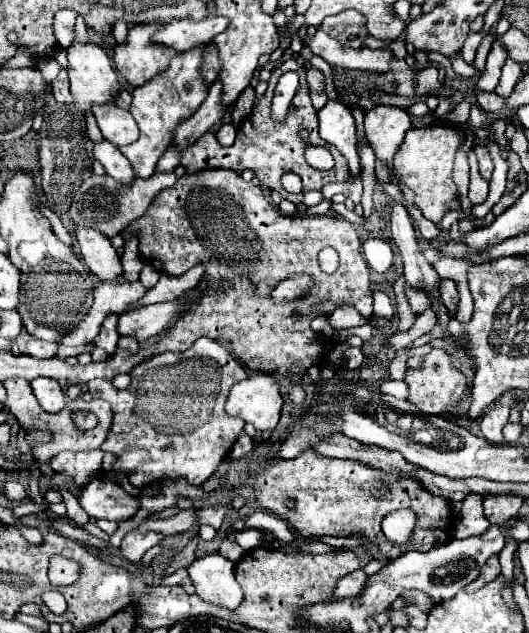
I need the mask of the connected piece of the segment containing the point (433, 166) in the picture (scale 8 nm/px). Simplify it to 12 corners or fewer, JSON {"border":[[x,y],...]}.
{"border":[[458,128],[408,130],[394,158],[424,218],[458,198]]}

